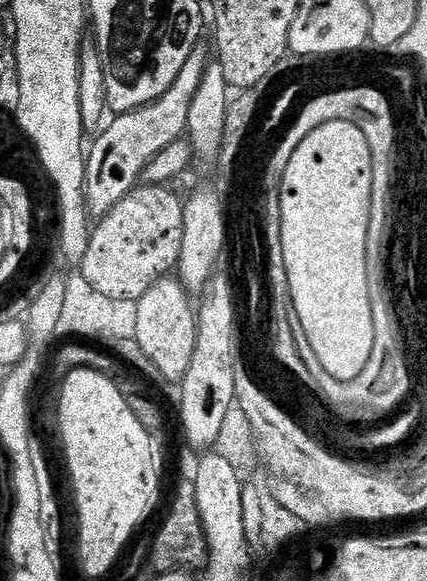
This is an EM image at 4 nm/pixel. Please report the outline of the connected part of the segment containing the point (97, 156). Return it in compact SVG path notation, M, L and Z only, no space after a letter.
M202 46L189 53L189 61L185 61L181 73L177 73L177 81L169 85L169 89L160 99L154 99L136 111L124 111L118 114L111 123L95 137L95 143L87 151L86 181L84 195L87 198L88 212L97 219L103 218L116 207L131 191L134 191L144 174L146 167L167 146L184 138L189 121L189 105L193 105L193 97L201 87L203 74L209 62L209 56L203 52Z

